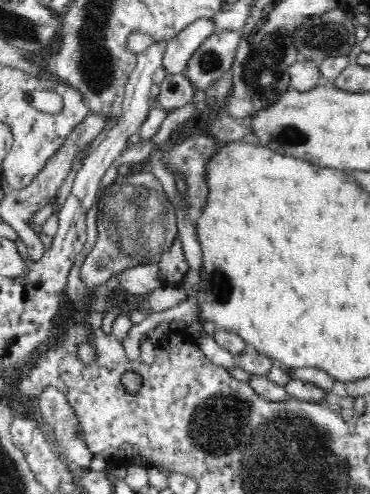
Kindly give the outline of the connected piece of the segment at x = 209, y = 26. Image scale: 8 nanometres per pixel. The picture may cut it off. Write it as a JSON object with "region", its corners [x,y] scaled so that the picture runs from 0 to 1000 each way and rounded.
{"region":[[[538,36],[500,53],[449,85],[441,136],[457,150],[497,150],[519,109],[581,65],[589,61],[576,36]]]}

